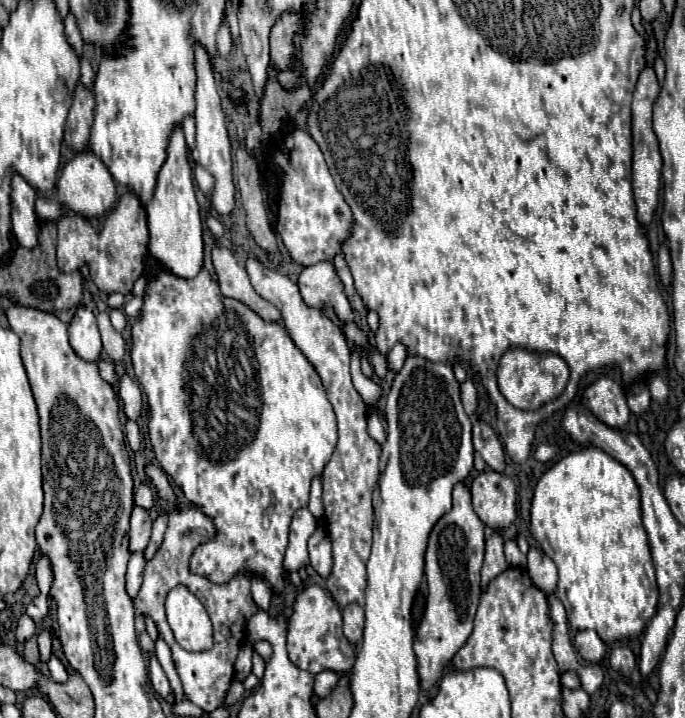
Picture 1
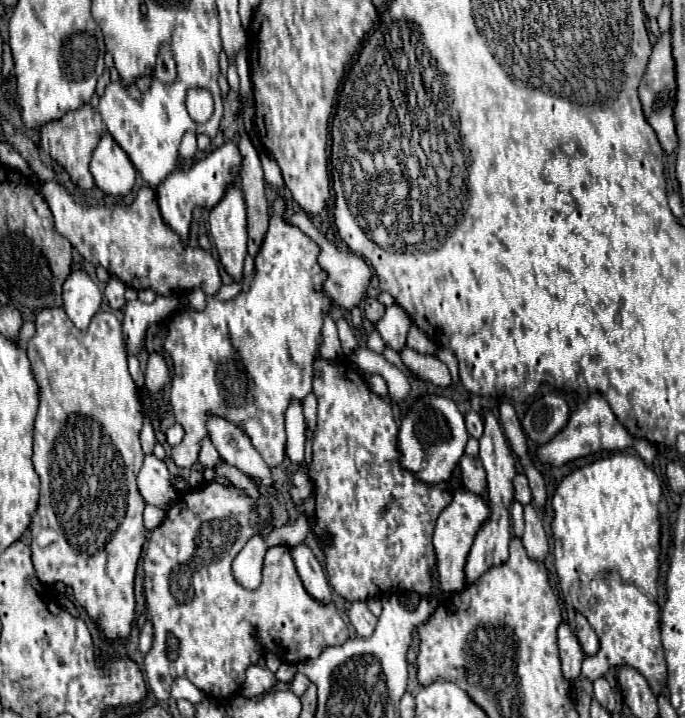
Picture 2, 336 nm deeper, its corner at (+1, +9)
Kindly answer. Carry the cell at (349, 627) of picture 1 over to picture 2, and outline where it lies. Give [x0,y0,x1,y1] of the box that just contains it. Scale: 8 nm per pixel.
[347,600,377,638]

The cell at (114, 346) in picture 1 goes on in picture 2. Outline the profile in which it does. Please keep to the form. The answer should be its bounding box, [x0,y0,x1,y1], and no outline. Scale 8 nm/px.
[105,276,125,310]

